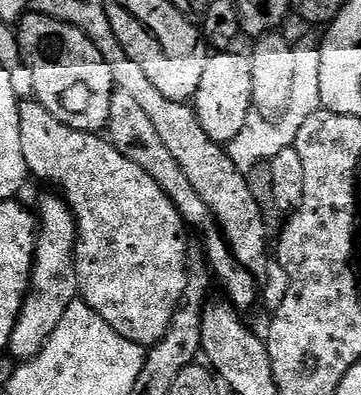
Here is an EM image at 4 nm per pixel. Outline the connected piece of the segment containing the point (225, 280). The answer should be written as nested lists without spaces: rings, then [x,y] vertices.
[[[116,90],[112,94],[112,106],[108,106],[105,131],[108,133],[110,143],[116,146],[116,150],[120,150],[120,154],[124,154],[124,158],[136,162],[136,166],[140,166],[144,174],[156,178],[156,186],[160,186],[160,190],[168,194],[172,206],[176,206],[176,210],[182,216],[182,223],[191,229],[199,228],[206,235],[204,238],[201,237],[200,243],[202,249],[206,251],[206,261],[210,264],[213,279],[217,283],[219,280],[223,290],[226,291],[223,292],[225,299],[239,310],[247,310],[246,308],[252,307],[254,303],[257,305],[260,300],[259,281],[251,272],[238,267],[238,262],[226,244],[226,239],[223,238],[221,231],[216,230],[214,216],[208,210],[208,206],[201,200],[200,194],[192,190],[188,178],[184,178],[184,170],[180,170],[176,158],[172,158],[172,153],[168,151],[168,146],[164,146],[156,126],[152,126],[151,120],[148,119],[148,113],[124,90]]]

